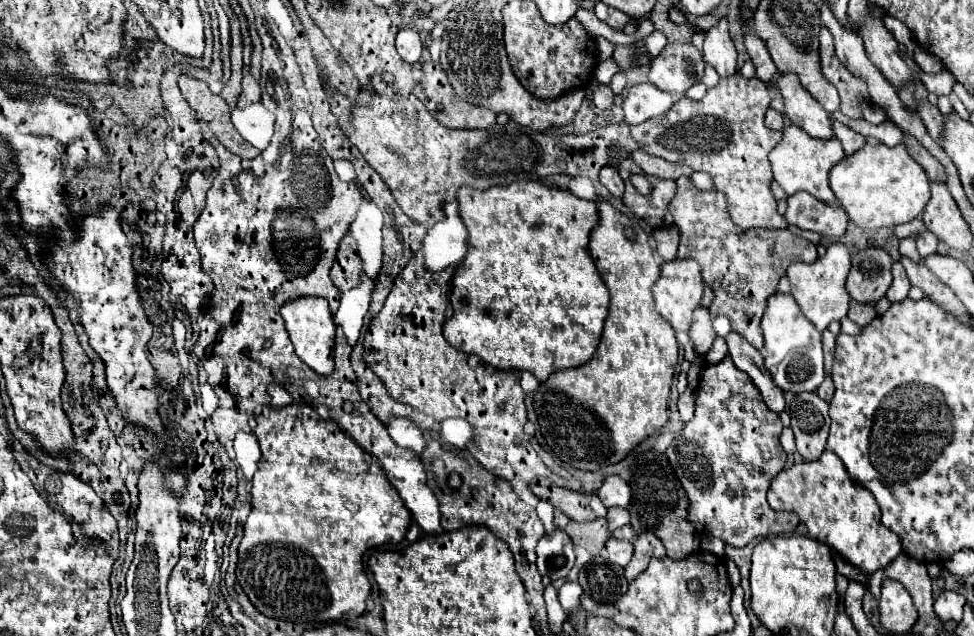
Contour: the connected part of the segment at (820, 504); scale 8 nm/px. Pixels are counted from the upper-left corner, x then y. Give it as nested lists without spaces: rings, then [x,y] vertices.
[[[825,451],[817,461],[799,463],[777,473],[771,481],[767,501],[775,511],[795,513],[807,527],[809,537],[833,547],[867,575],[887,567],[901,553],[899,537],[879,521],[881,511],[873,495],[849,479],[845,465],[831,451]]]

